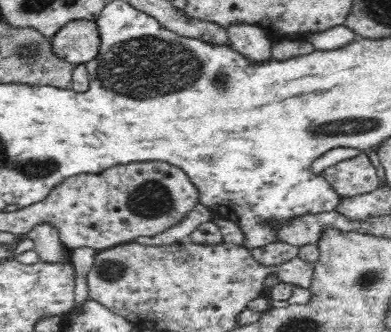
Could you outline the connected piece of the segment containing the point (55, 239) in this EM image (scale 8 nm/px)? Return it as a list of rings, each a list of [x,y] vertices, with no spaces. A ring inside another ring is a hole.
[[[41,222],[35,228],[32,228],[27,237],[35,242],[35,252],[43,262],[61,262],[65,261],[67,249],[61,243],[59,231],[54,224]]]

